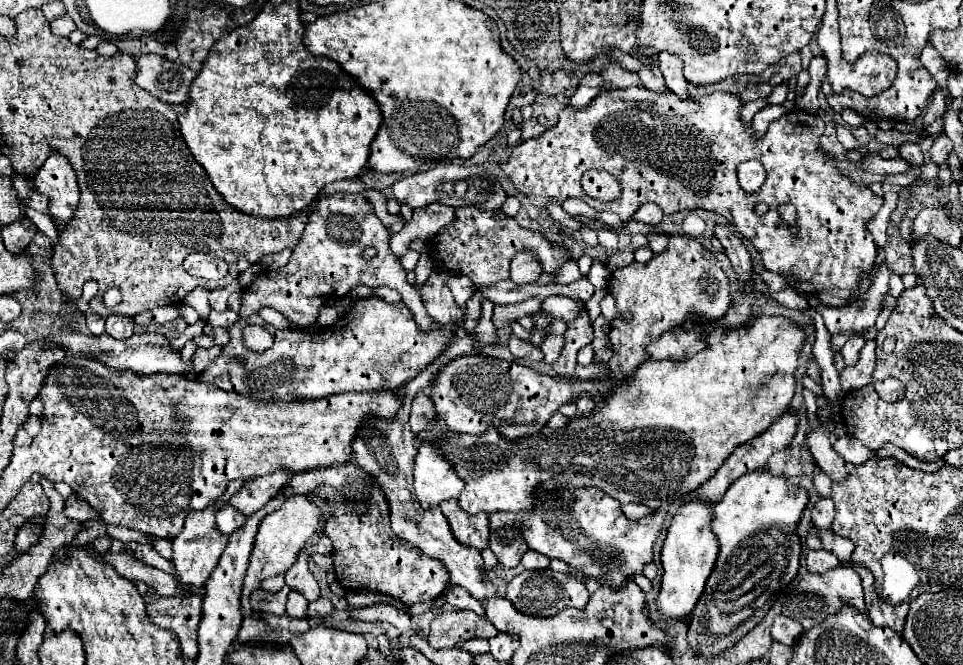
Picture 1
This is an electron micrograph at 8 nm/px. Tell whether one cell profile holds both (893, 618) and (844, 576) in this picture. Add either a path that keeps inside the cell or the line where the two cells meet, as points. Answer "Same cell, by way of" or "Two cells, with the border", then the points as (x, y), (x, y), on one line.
Two cells, with the border (849, 566), (855, 568), (856, 572), (861, 576), (862, 586), (864, 589), (864, 600), (868, 609), (868, 615)

